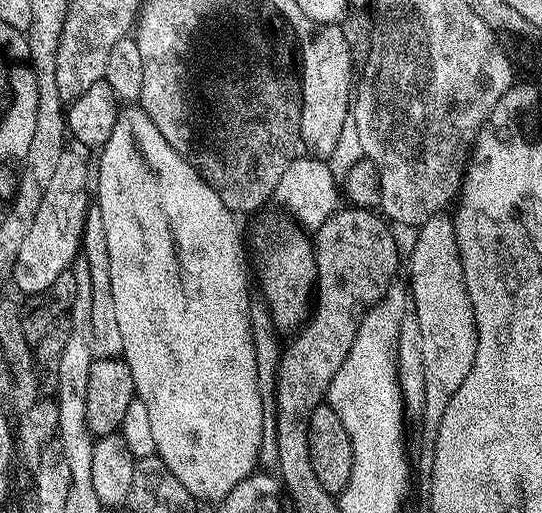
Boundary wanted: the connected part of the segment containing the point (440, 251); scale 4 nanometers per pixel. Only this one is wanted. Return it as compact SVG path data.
M450 213L435 214L418 227L415 238L415 251L411 254L411 298L415 321L415 338L421 338L421 348L425 356L425 404L421 414L437 424L449 408L449 400L457 396L457 388L465 384L465 378L475 363L479 337L475 327L475 309L469 300L469 292L463 275L463 261L455 235L455 224Z

